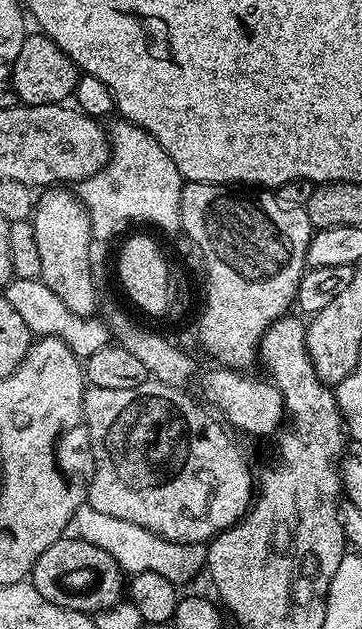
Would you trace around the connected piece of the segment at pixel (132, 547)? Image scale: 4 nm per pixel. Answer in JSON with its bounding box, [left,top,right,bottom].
[80,504,206,584]

